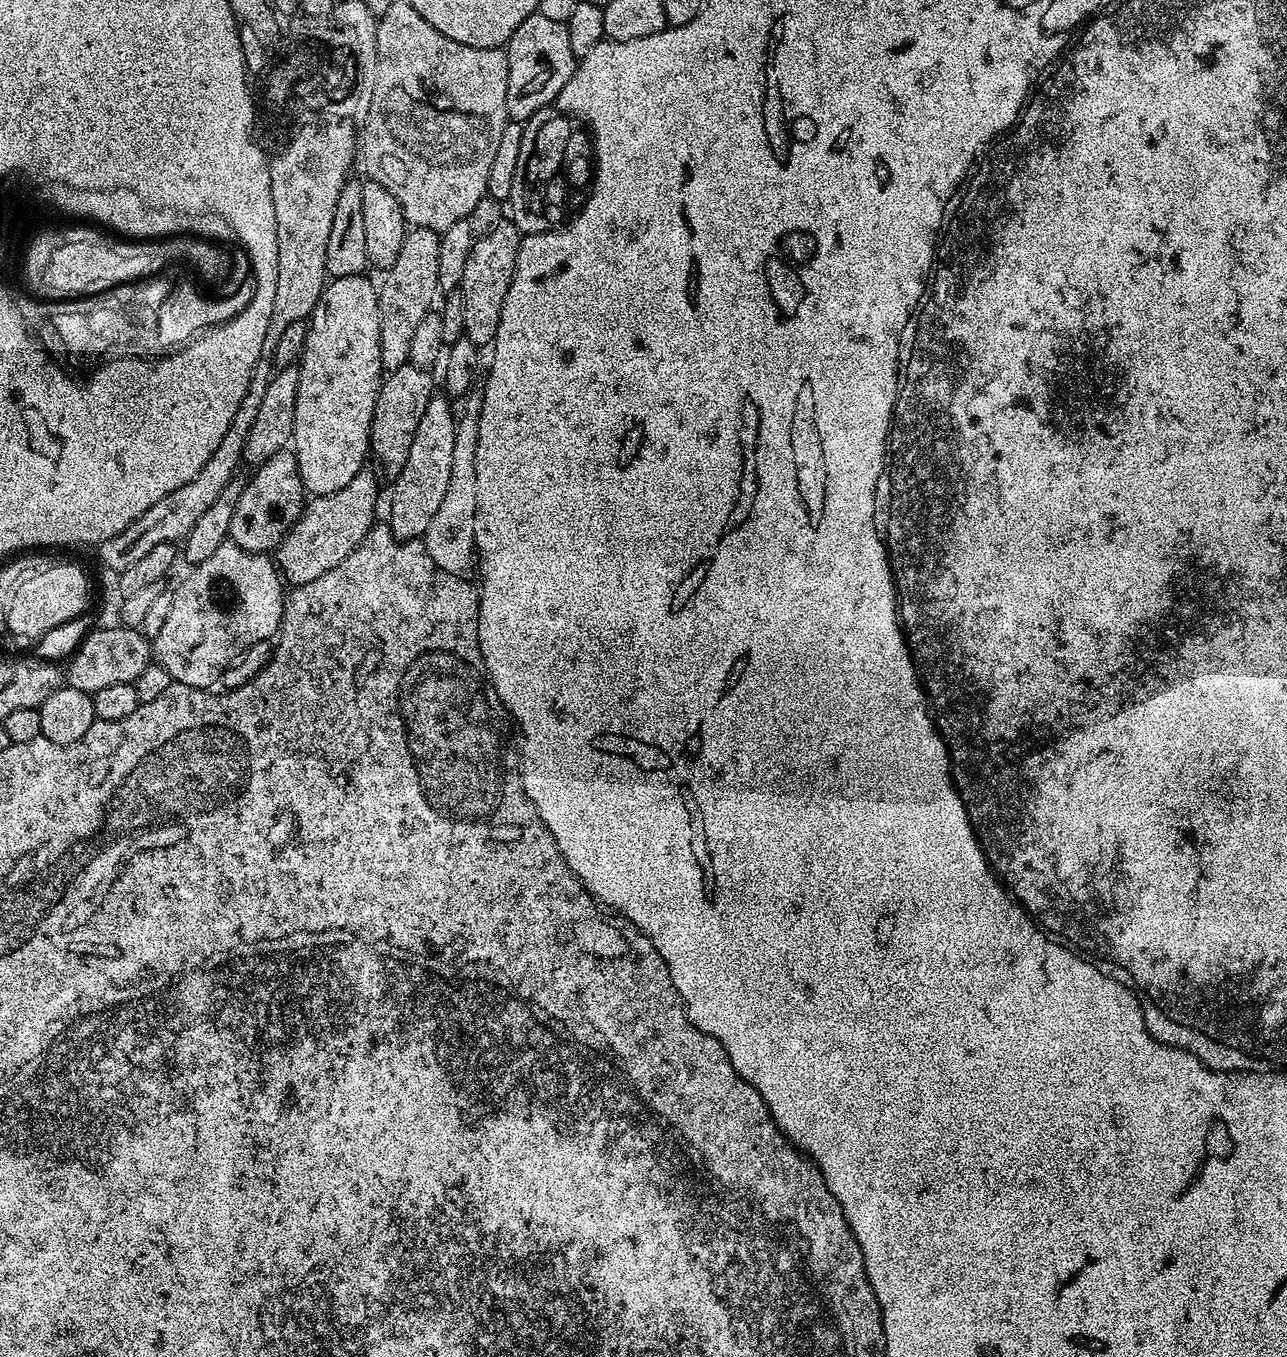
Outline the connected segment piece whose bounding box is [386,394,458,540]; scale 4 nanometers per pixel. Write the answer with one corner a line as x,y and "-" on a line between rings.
435,394
431,398
414,433
410,458
406,458
406,466
402,466
402,470
391,481
392,505
388,508
386,523
398,540
420,540
446,496
458,419
457,413
452,413
451,403
453,401
444,394

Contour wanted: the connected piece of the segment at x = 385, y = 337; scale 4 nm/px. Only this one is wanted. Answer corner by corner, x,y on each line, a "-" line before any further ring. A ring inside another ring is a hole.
413,227
404,236
402,250
394,266
386,269
388,276
378,288
380,298
380,329
378,350
380,367
385,373
398,370
410,361
410,345
422,318
433,311
432,299
438,296
438,246
440,233
429,228

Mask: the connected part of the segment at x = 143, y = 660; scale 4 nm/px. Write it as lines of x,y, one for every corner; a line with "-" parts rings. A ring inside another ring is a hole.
123,626
89,631
79,648
67,657
66,684
74,690
95,694
106,686
135,684
138,674
153,663
152,645
143,632
-
97,631
97,632
96,632

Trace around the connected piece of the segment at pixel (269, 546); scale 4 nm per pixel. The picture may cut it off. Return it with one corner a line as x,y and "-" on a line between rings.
293,451
276,452
249,477
229,526
229,541
247,552
273,551
303,512
306,493

